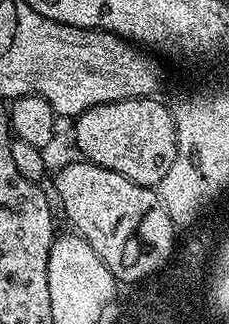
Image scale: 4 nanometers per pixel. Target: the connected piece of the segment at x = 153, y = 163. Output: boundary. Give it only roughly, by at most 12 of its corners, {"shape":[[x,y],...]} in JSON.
{"shape":[[159,98],[75,116],[83,158],[159,188],[176,121]]}

